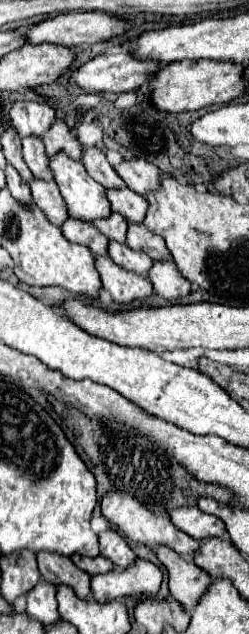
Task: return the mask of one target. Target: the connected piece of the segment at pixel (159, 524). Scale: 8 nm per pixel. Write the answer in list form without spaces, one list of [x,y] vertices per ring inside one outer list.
[[[114,491],[114,493],[110,493],[110,495],[106,495],[102,499],[100,507],[102,507],[102,515],[108,519],[108,523],[120,535],[124,535],[128,541],[136,541],[140,545],[150,545],[152,549],[156,549],[160,545],[166,545],[172,551],[176,551],[178,555],[194,555],[200,549],[200,541],[196,541],[190,535],[186,535],[180,529],[176,529],[170,519],[156,517],[146,507],[142,507],[142,503],[138,503],[138,499],[132,499],[130,495],[122,495],[122,493]]]

